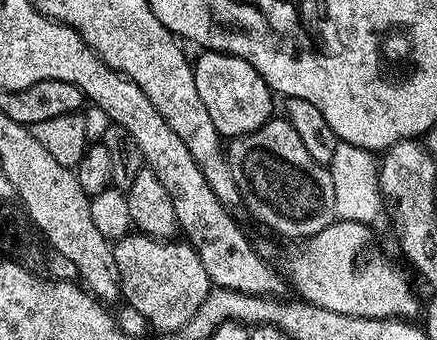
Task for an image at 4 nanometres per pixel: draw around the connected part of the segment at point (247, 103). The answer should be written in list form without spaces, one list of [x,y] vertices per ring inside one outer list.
[[[202,51],[199,54],[198,61],[196,57],[193,62],[196,91],[200,91],[200,99],[208,116],[212,118],[212,123],[216,123],[216,131],[223,139],[243,137],[271,120],[273,113],[270,112],[274,109],[275,98],[252,63],[233,57],[230,53]]]

